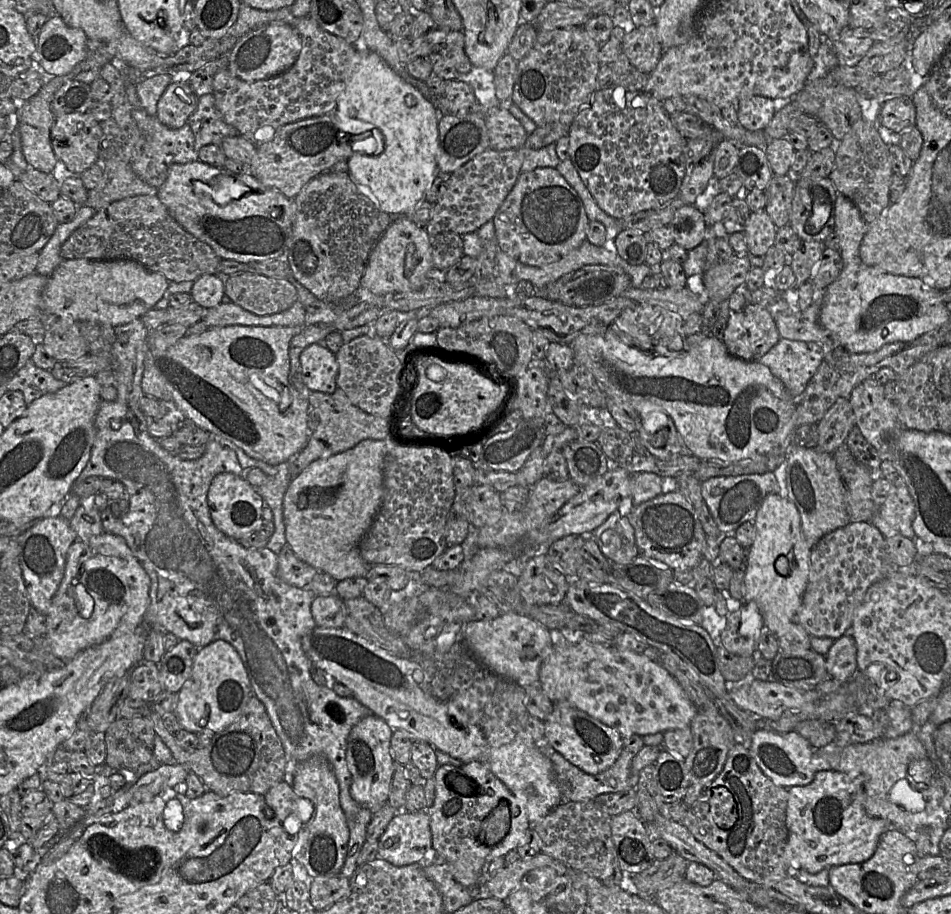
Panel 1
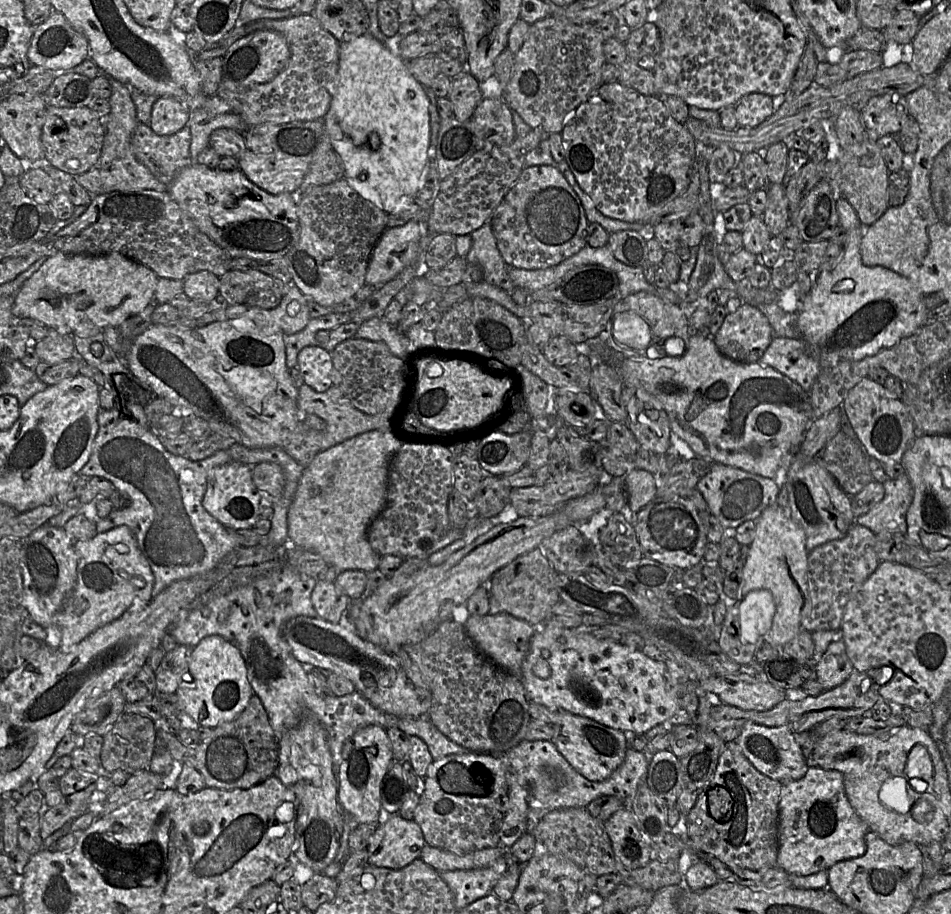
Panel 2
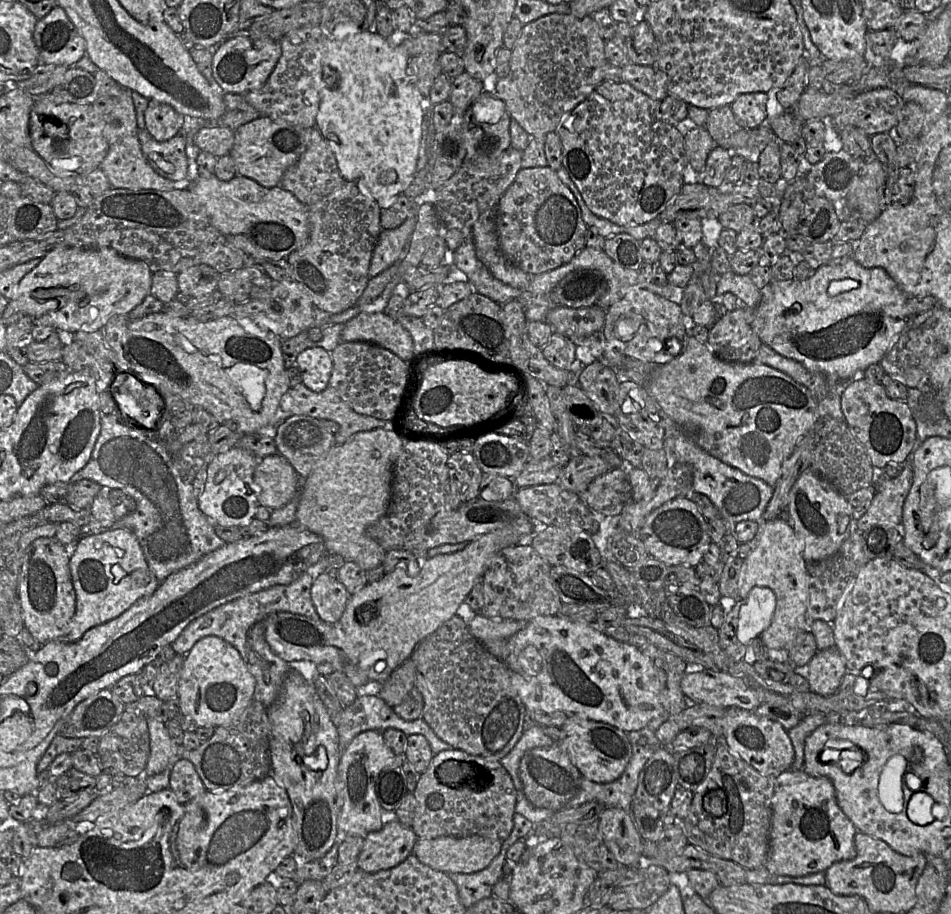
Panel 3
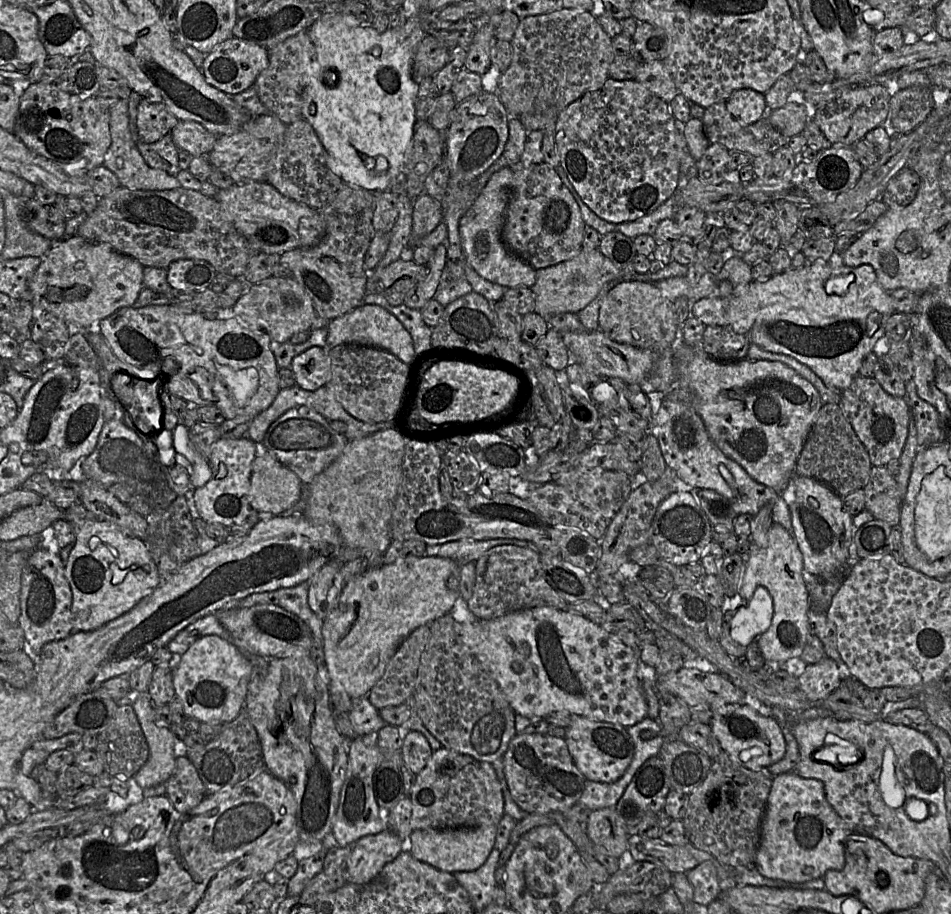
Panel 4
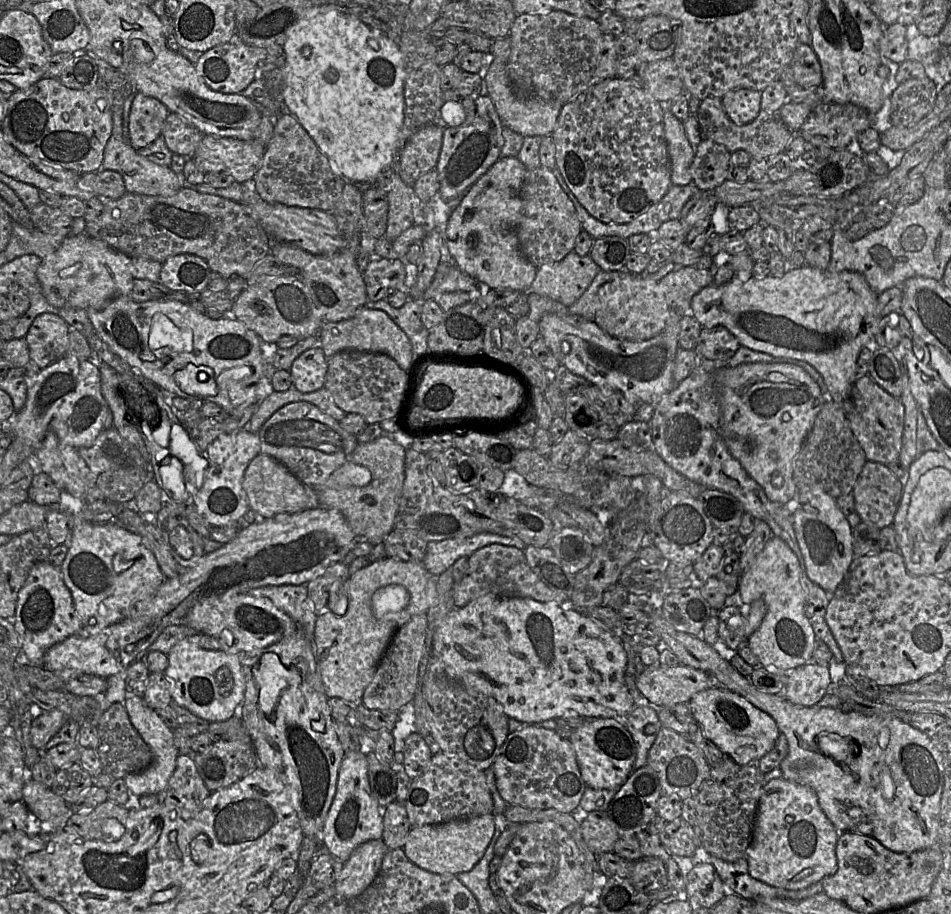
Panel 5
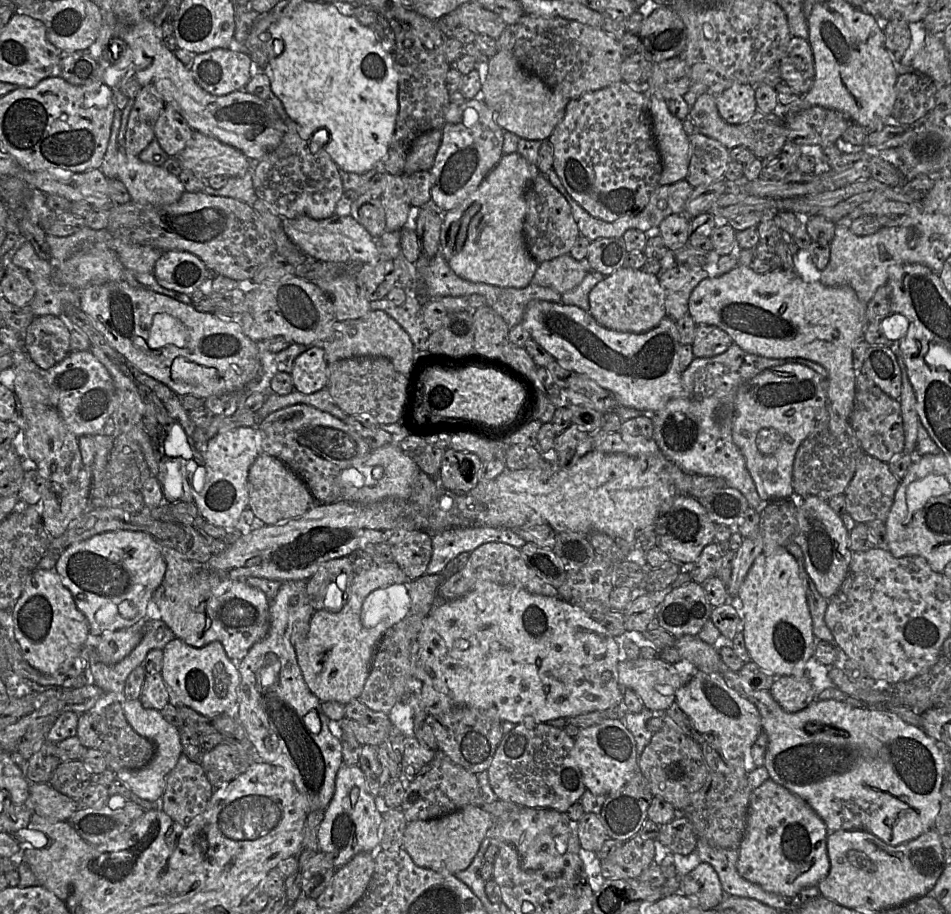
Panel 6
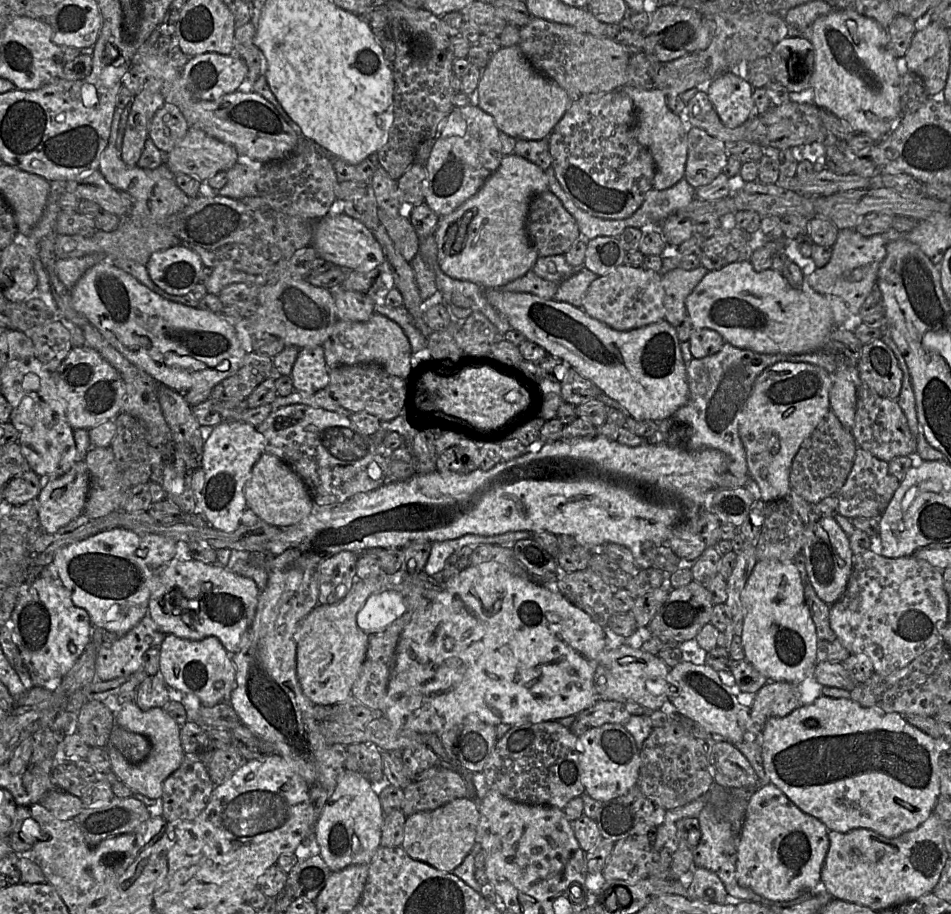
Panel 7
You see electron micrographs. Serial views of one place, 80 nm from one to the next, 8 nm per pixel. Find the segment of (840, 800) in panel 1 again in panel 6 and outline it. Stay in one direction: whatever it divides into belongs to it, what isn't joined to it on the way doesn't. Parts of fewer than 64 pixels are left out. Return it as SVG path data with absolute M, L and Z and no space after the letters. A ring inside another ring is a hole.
M769 779L751 793L745 834L738 849L737 871L765 891L795 896L805 888L818 885L829 873L829 833L824 821L804 800Z

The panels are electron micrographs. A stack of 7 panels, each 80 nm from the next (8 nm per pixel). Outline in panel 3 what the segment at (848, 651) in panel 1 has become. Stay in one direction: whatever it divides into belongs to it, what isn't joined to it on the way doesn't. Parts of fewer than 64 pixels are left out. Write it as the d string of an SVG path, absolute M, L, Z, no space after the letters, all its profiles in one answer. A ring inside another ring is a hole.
M832 647L818 651L806 667L796 668L795 673L807 679L810 692L828 697L839 688L847 668L843 656Z

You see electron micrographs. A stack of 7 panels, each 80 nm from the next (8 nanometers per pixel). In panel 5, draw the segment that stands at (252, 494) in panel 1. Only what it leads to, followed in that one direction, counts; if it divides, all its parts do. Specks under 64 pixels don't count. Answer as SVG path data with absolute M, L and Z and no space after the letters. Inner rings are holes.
M246 428L222 433L208 446L205 451L208 467L203 486L197 489L192 481L187 480L187 489L196 510L211 526L237 525L250 509L243 480L248 465L259 453L262 453L259 434Z

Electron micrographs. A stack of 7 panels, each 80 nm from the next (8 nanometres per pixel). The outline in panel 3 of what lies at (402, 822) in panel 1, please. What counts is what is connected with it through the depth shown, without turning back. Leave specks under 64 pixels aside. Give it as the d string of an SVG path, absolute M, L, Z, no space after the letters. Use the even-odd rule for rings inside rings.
M397 819L385 824L379 831L369 833L357 859L358 868L367 873L376 873L398 866L413 854L416 841L419 839L412 828L403 826Z

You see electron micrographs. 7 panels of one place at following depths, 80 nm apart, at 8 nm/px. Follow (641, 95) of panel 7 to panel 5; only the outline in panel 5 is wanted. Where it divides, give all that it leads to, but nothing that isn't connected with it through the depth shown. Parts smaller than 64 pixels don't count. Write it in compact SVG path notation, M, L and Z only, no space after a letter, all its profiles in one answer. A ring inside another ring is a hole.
M665 104L663 127L670 160L670 179L672 185L692 183L690 165L694 158L693 148L686 136L683 122L677 119Z

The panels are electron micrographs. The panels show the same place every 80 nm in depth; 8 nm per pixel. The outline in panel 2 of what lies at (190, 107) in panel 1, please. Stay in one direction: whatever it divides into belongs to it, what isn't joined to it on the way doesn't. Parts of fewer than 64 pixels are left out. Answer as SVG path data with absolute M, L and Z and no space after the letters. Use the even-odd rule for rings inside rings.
M162 96L154 102L149 126L161 136L180 131L189 120L190 110L175 97Z

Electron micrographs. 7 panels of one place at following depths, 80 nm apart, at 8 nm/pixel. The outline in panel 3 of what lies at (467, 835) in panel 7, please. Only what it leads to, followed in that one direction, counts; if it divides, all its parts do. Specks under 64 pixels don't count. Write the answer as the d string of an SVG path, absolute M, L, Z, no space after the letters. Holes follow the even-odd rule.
M468 836L464 838L438 837L419 838L413 849L415 855L422 863L436 870L450 873L475 873L488 867L499 854L502 842L499 839L491 839L482 836Z

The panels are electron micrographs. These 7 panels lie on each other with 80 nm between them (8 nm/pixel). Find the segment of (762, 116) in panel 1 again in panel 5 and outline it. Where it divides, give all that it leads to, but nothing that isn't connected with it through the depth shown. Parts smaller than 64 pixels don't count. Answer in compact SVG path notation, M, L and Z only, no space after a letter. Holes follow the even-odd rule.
M748 88L730 90L721 101L727 116L739 126L752 122L761 111L761 92L757 90Z

